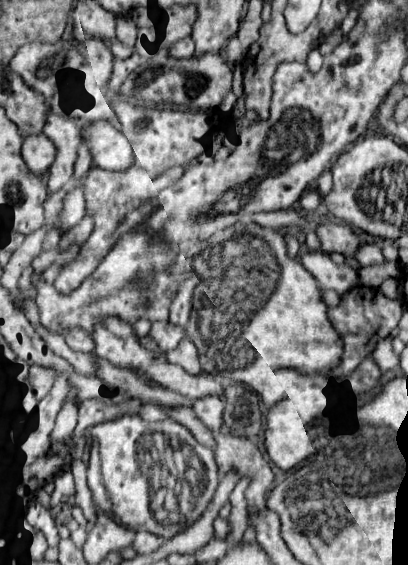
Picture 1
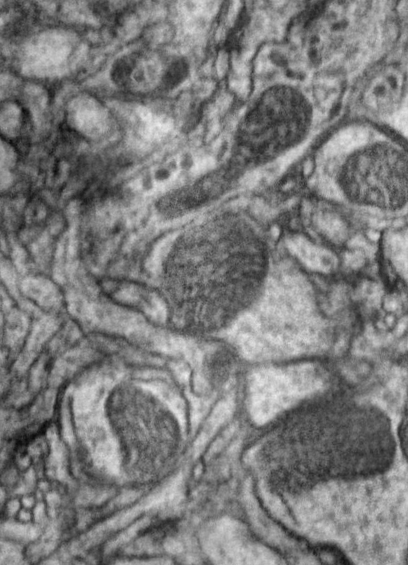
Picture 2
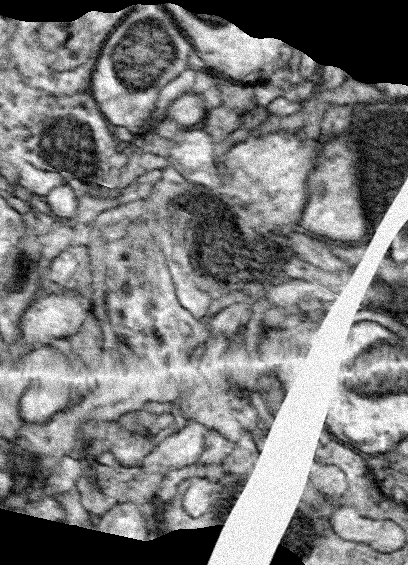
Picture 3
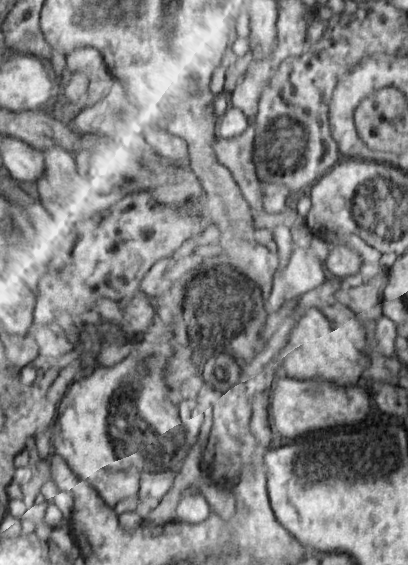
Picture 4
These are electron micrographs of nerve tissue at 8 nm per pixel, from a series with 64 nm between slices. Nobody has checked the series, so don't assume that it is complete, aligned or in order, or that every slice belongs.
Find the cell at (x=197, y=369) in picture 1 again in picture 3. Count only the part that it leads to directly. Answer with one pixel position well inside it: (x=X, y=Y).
(x=227, y=321)

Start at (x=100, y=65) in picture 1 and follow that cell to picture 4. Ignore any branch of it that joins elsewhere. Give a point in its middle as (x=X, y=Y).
(x=19, y=84)

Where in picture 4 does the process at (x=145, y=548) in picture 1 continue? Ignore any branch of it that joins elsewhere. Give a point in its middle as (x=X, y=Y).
(x=152, y=486)

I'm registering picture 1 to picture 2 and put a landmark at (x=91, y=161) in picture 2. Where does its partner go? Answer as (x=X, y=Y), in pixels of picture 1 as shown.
(x=122, y=201)

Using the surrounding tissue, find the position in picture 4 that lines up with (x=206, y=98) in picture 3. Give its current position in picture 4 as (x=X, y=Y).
(x=357, y=274)

